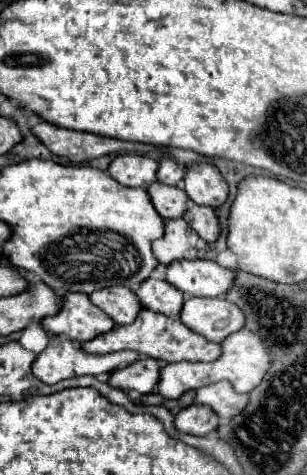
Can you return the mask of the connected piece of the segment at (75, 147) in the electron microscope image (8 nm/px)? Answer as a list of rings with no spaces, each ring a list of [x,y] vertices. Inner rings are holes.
[[[38,122],[32,126],[34,136],[56,156],[68,158],[74,164],[104,156],[104,154],[124,154],[124,152],[140,152],[146,154],[150,150],[156,150],[150,144],[138,144],[138,142],[124,142],[116,138],[96,136],[88,132],[76,132],[58,128],[48,122]]]

